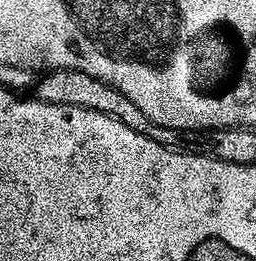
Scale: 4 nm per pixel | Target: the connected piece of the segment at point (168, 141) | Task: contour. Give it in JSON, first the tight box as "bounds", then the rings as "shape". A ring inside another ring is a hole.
{"bounds":[34,69,182,148],"shape":[[[78,69],[43,72],[36,80],[34,95],[35,98],[46,101],[50,105],[78,105],[86,109],[94,109],[98,113],[106,113],[106,117],[114,117],[122,121],[122,125],[130,125],[130,129],[138,129],[138,133],[150,137],[150,141],[158,141],[158,145],[163,147],[175,148],[179,144],[176,142],[182,139],[181,132],[166,129],[162,125],[154,125],[154,121],[150,121],[150,117],[146,117],[146,113],[142,113],[142,109],[138,109],[138,105],[134,105],[130,97],[118,93],[118,89],[106,85],[106,81],[98,81],[98,77],[90,77],[90,73],[78,73]]]}

